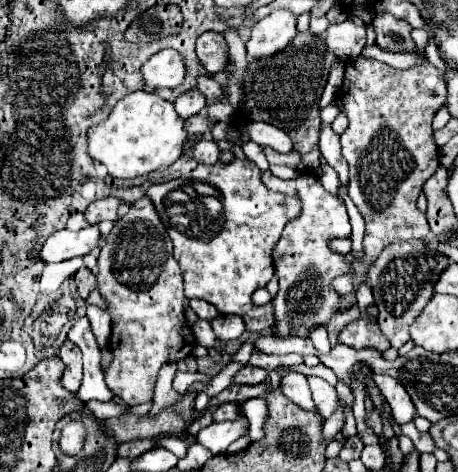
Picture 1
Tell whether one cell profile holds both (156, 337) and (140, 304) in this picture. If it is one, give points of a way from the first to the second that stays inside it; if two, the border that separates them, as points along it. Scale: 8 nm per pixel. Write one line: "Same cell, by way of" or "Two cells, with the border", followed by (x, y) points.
Same cell, by way of (154, 317)

